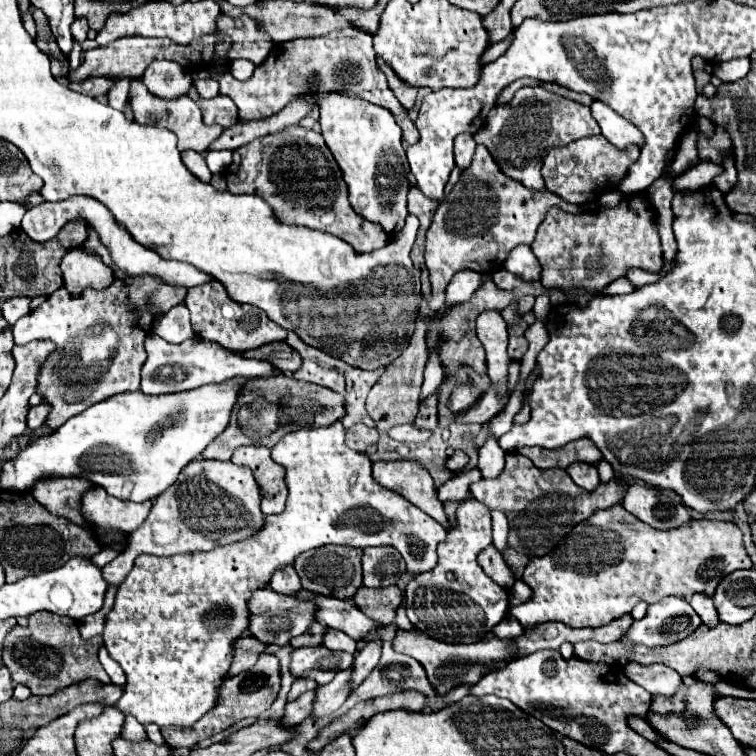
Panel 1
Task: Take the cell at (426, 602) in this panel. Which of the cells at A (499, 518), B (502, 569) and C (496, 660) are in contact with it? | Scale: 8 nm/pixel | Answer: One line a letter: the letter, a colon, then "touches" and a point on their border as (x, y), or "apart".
A: touches (491, 525)
B: touches (486, 573)
C: touches (445, 641)

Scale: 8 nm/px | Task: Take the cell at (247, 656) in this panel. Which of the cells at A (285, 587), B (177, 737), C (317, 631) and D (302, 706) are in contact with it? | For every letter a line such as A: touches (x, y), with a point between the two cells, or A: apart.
A: apart
B: touches (248, 669)
C: apart
D: apart

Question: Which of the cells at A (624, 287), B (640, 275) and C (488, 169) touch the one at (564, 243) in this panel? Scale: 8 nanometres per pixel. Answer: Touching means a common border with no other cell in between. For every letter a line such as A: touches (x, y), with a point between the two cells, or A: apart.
A: touches (611, 283)
B: touches (640, 269)
C: touches (548, 210)

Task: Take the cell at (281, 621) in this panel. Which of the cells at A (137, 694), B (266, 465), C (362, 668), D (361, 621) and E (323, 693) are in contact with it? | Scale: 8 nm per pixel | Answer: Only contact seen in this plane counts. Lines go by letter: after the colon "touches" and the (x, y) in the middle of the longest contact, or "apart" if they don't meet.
A: touches (250, 610)
B: apart
C: apart
D: touches (312, 601)
E: apart

